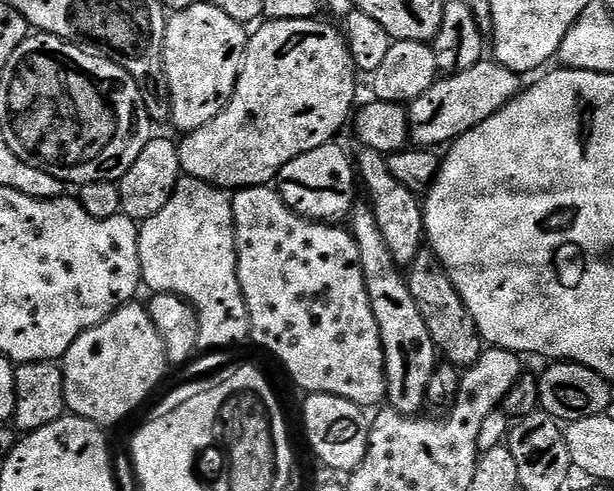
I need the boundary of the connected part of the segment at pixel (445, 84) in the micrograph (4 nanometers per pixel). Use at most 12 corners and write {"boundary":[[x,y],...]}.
{"boundary":[[493,59],[409,102],[409,140],[449,146],[518,96]]}

